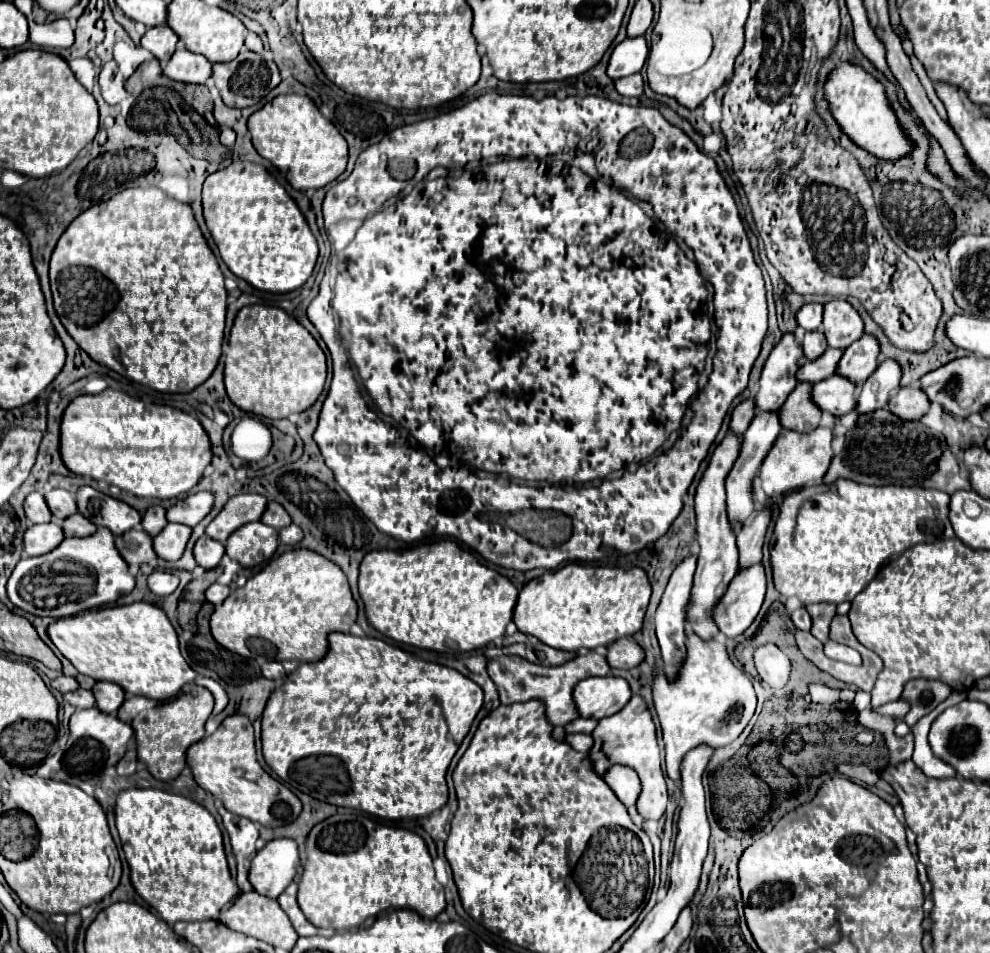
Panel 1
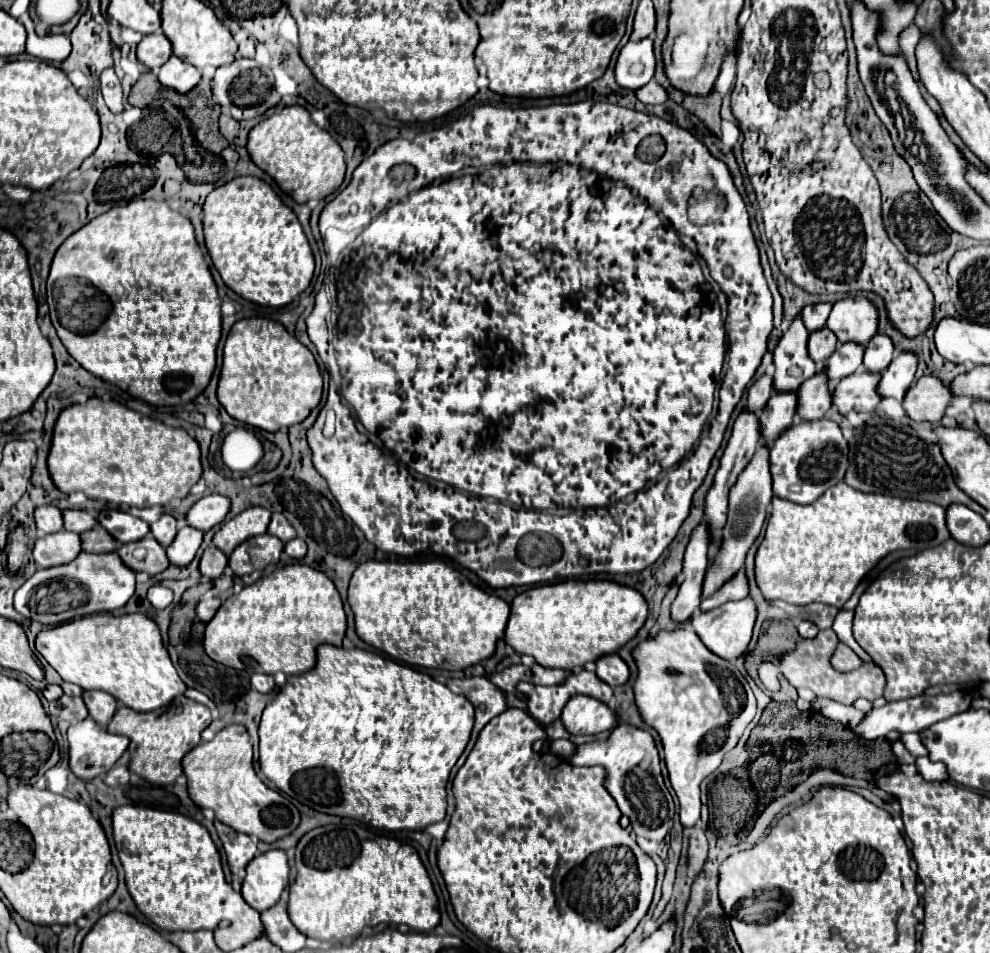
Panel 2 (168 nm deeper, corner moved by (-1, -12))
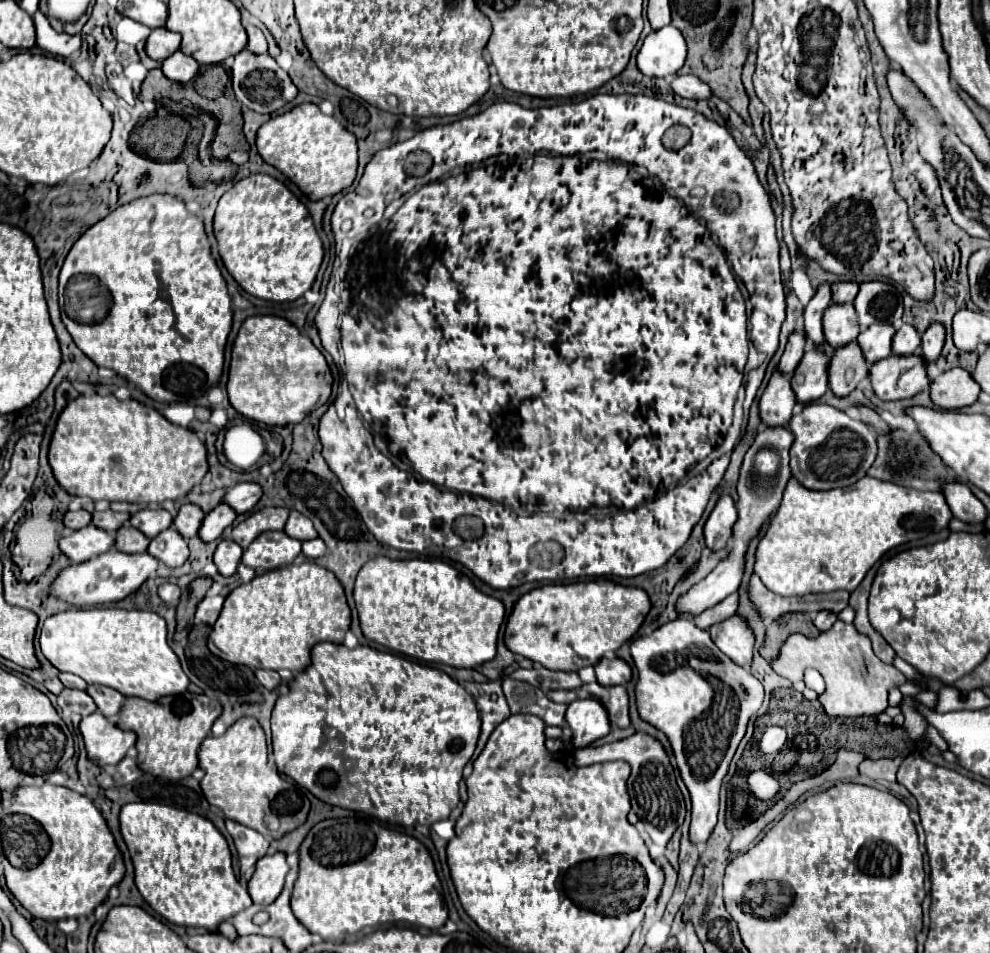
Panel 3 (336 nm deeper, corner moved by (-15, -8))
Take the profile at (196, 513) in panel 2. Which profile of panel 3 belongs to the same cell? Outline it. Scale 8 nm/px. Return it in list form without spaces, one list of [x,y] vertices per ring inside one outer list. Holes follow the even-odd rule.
[[[249,481],[249,483],[239,483],[233,489],[229,489],[223,501],[229,503],[237,513],[247,513],[261,499],[261,495],[263,495],[261,485]]]

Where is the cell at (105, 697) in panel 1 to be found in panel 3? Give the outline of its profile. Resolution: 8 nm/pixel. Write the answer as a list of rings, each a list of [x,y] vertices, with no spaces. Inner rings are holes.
[[[89,685],[85,691],[91,695],[91,699],[95,701],[95,705],[99,707],[99,711],[107,719],[117,717],[119,709],[121,709],[121,703],[123,703],[123,695],[119,691],[109,689],[105,685]]]

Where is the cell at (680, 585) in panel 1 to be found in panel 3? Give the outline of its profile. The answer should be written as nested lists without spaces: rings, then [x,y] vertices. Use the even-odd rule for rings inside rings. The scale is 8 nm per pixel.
[[[723,495],[715,509],[711,511],[707,523],[705,523],[705,541],[707,541],[707,547],[711,549],[723,549],[731,535],[733,535],[733,525],[735,525],[735,519],[737,519],[737,509],[735,509],[735,503],[729,495]]]

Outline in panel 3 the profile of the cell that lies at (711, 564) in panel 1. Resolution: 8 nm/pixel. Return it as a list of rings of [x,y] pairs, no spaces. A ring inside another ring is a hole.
[[[775,371],[759,403],[763,423],[785,427],[793,415],[795,405],[797,405],[797,399],[791,387],[791,379],[781,371]]]

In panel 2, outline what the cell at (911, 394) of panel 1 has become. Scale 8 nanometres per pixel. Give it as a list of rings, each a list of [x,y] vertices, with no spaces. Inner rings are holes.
[[[921,377],[909,387],[903,399],[903,409],[917,423],[919,421],[937,423],[941,421],[949,401],[951,393],[947,385],[943,385],[937,377]]]

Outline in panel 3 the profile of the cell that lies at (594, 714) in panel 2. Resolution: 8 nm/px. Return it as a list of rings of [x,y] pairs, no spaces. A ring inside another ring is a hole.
[[[595,699],[573,701],[567,707],[565,721],[571,729],[571,747],[589,747],[609,733],[607,711]]]

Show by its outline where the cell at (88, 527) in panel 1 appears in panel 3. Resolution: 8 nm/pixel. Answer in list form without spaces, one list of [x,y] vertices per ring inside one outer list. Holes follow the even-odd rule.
[[[125,523],[119,531],[117,531],[117,541],[115,547],[123,553],[145,553],[151,541],[147,541],[147,537],[137,531],[135,527],[131,527],[131,523]]]

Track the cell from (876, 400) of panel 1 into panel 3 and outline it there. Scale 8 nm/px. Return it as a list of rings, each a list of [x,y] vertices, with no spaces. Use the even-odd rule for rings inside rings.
[[[933,321],[923,333],[923,357],[927,359],[927,363],[933,363],[939,357],[943,343],[945,343],[945,325]]]

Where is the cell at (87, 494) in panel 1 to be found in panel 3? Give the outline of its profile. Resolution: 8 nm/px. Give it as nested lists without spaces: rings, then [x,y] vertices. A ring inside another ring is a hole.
[[[141,509],[131,517],[131,525],[145,533],[149,539],[157,537],[173,523],[173,515],[165,509]]]

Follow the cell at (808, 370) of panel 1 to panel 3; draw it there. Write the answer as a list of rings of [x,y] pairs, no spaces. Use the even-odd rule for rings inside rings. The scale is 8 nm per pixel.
[[[873,323],[865,331],[859,333],[857,341],[863,349],[863,355],[867,363],[877,363],[879,359],[885,359],[891,355],[891,339],[895,335],[895,325],[889,323]]]

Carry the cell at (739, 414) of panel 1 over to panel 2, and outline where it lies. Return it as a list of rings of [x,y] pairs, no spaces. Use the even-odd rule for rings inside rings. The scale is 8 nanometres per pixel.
[[[763,375],[759,381],[755,381],[749,387],[749,397],[747,397],[747,405],[743,411],[761,411],[765,407],[765,403],[771,397],[771,375]]]

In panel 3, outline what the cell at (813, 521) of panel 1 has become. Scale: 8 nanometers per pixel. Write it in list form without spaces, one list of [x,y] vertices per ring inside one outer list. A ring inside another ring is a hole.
[[[795,477],[789,479],[787,483],[787,489],[783,493],[783,501],[779,505],[779,509],[775,511],[775,515],[771,517],[769,521],[769,527],[767,527],[767,533],[761,537],[759,545],[757,545],[757,551],[755,551],[755,573],[761,577],[761,581],[767,585],[767,589],[771,589],[773,593],[779,593],[779,595],[807,595],[807,593],[829,593],[829,591],[835,591],[835,589],[845,589],[845,591],[853,591],[865,577],[865,573],[873,567],[873,563],[877,563],[881,559],[883,553],[887,553],[889,549],[897,547],[897,545],[903,545],[907,541],[913,541],[913,539],[921,539],[929,533],[939,533],[941,529],[947,529],[949,527],[949,519],[953,517],[945,497],[937,491],[915,491],[915,489],[907,489],[907,487],[899,487],[895,483],[885,483],[881,479],[875,479],[875,477],[863,477],[859,479],[855,485],[847,487],[847,491],[843,489],[835,489],[835,491],[811,491],[811,489],[805,489]]]

